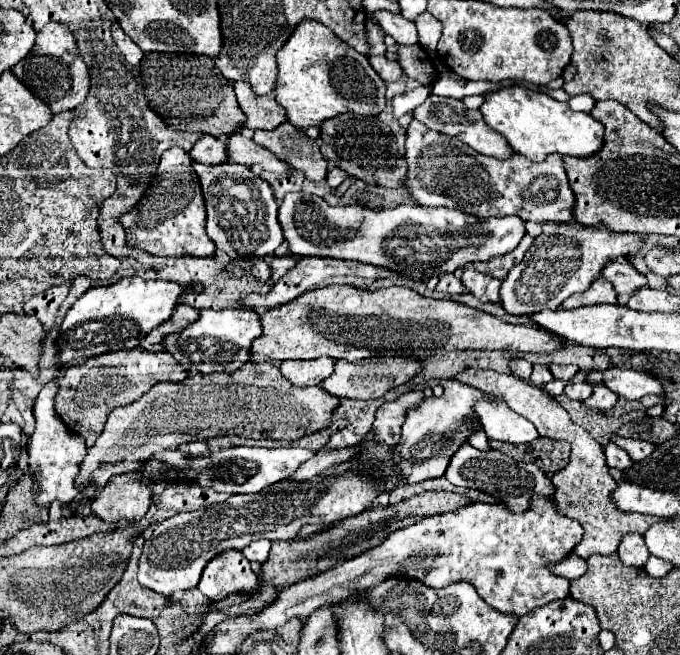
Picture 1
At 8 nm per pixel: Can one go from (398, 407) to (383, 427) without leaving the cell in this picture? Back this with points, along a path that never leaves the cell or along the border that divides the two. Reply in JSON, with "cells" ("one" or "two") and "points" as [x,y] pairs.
{"cells":"one","points":[[383,424]]}

